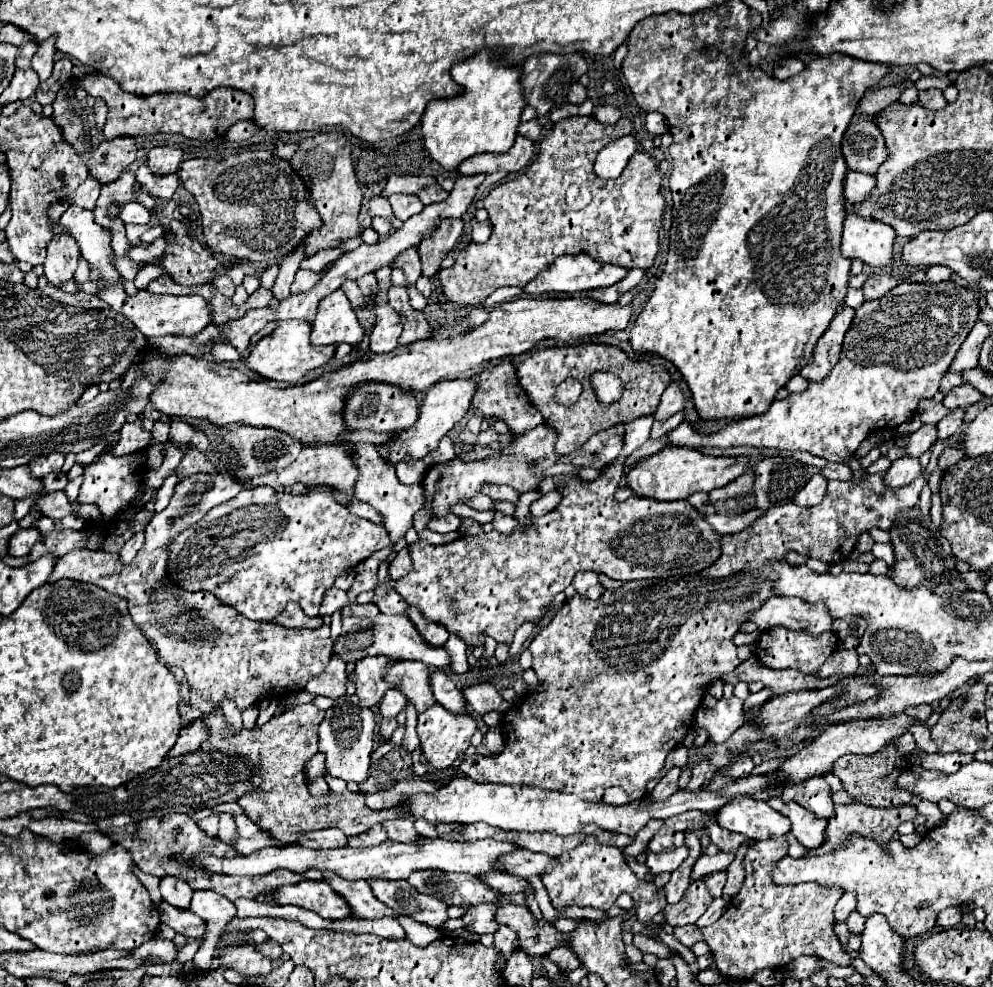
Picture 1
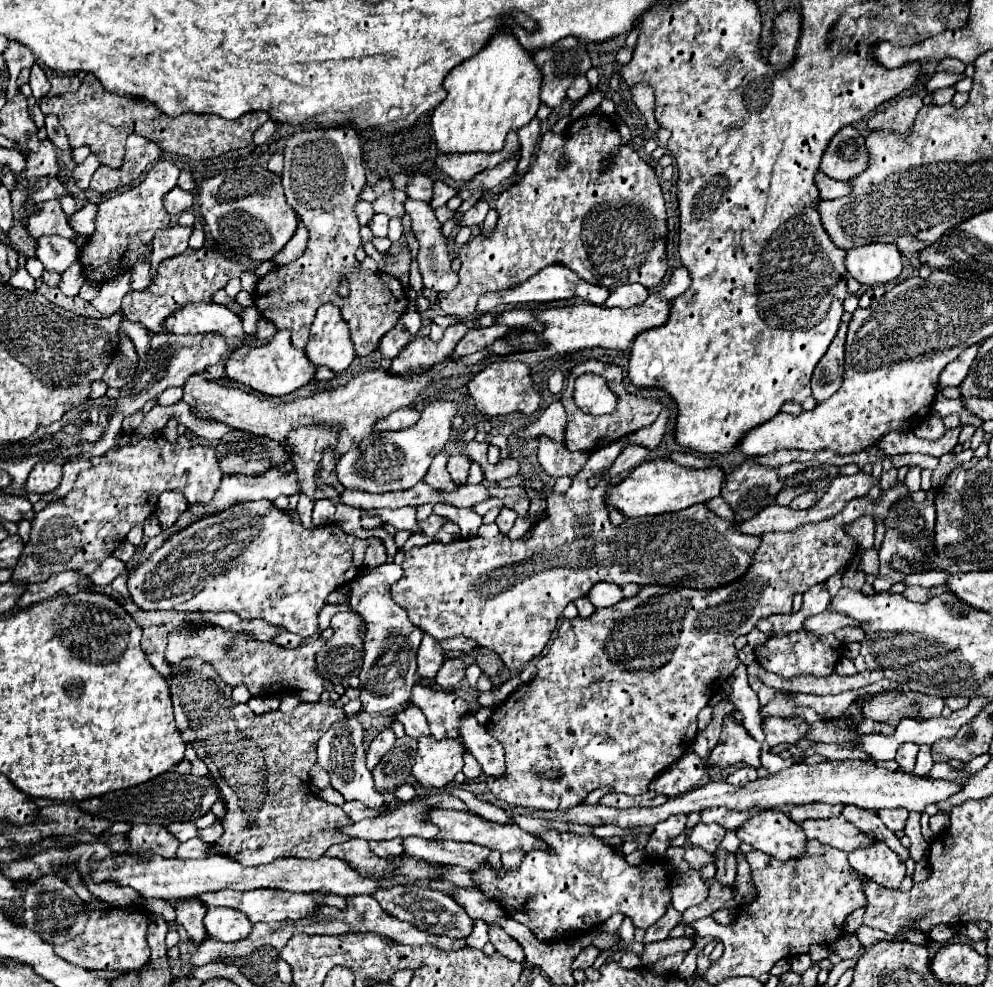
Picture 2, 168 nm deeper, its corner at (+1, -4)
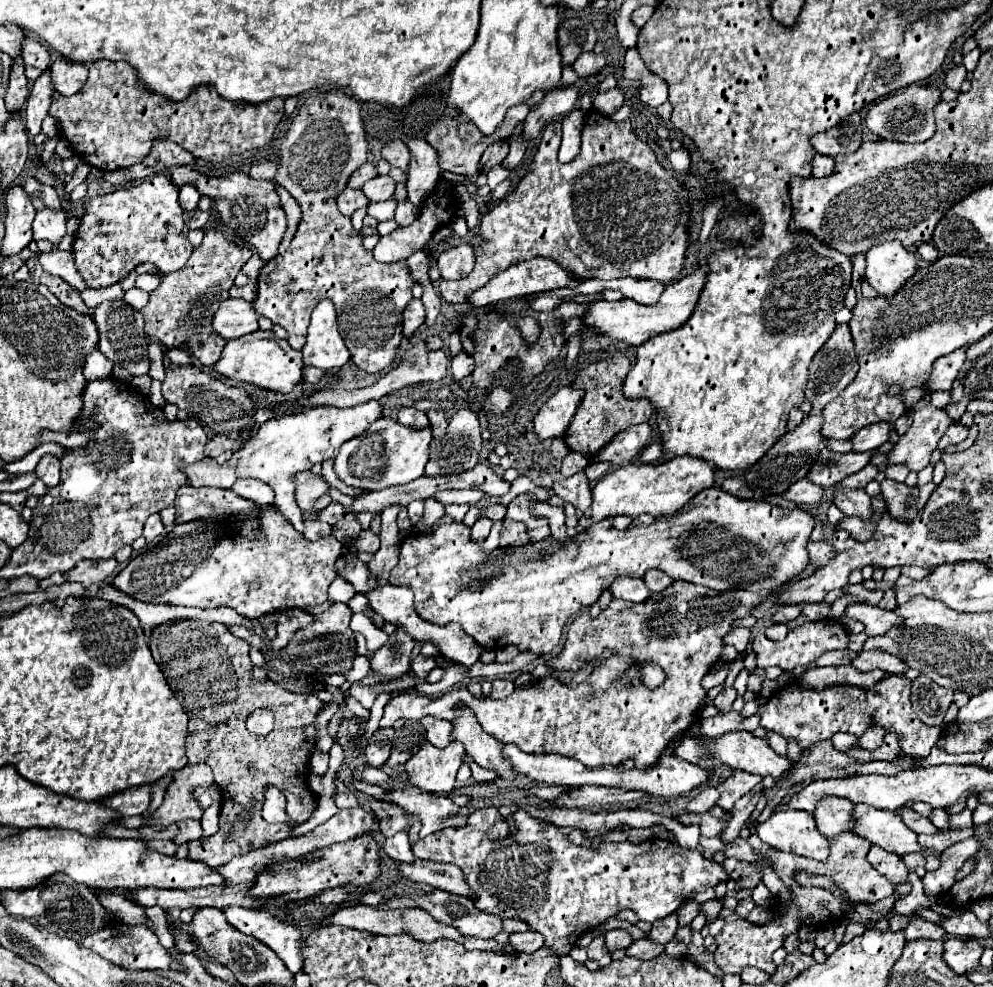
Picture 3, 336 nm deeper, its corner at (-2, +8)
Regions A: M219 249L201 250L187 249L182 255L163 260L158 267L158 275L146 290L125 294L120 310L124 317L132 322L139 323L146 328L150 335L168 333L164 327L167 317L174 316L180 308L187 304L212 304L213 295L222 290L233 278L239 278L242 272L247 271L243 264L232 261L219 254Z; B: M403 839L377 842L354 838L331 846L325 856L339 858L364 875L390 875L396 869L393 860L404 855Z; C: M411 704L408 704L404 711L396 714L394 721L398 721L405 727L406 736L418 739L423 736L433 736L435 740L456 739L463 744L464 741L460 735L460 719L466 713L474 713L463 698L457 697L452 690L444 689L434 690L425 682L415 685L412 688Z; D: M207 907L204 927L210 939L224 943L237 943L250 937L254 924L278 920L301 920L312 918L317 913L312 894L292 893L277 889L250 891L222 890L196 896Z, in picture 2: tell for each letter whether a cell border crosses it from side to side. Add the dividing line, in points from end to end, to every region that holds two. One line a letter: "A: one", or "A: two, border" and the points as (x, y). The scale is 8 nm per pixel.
A: one
B: two, border (369, 841), (368, 846), (373, 852), (380, 857), (392, 860)
C: two, border (411, 704), (416, 705), (422, 711), (432, 735)
D: two, border (207, 907), (225, 906), (240, 910), (253, 925)

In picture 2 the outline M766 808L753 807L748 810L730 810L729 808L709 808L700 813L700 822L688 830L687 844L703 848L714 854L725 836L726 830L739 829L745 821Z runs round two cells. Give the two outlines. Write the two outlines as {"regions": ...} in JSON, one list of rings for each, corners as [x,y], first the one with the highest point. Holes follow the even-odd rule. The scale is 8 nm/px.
{"regions":[[[[753,807],[748,810],[730,810],[729,808],[709,808],[700,813],[702,823],[717,823],[726,830],[739,829],[745,825],[745,821],[758,813],[764,812],[766,808]]],[[[702,823],[688,830],[687,844],[703,848],[706,852],[714,854],[726,833],[726,828],[717,823]]]]}

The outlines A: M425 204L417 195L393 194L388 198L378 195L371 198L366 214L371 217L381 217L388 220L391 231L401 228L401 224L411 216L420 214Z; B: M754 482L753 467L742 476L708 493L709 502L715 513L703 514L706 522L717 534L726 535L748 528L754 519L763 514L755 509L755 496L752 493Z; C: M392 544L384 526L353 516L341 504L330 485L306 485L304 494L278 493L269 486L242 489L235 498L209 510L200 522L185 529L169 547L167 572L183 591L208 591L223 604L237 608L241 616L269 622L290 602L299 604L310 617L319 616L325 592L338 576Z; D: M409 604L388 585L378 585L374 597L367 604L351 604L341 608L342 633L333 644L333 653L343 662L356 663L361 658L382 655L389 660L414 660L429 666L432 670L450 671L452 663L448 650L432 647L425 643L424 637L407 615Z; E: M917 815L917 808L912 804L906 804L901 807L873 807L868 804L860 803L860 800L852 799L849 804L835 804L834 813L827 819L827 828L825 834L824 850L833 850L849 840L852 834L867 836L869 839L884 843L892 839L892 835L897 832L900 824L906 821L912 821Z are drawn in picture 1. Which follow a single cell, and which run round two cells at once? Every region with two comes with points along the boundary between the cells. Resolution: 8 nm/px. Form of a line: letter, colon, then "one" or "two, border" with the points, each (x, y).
A: two, border (387, 198), (392, 213), (402, 223)
B: two, border (754, 509), (752, 508), (736, 515), (715, 513)
C: one
D: two, border (371, 602), (384, 613), (406, 614)
E: one

